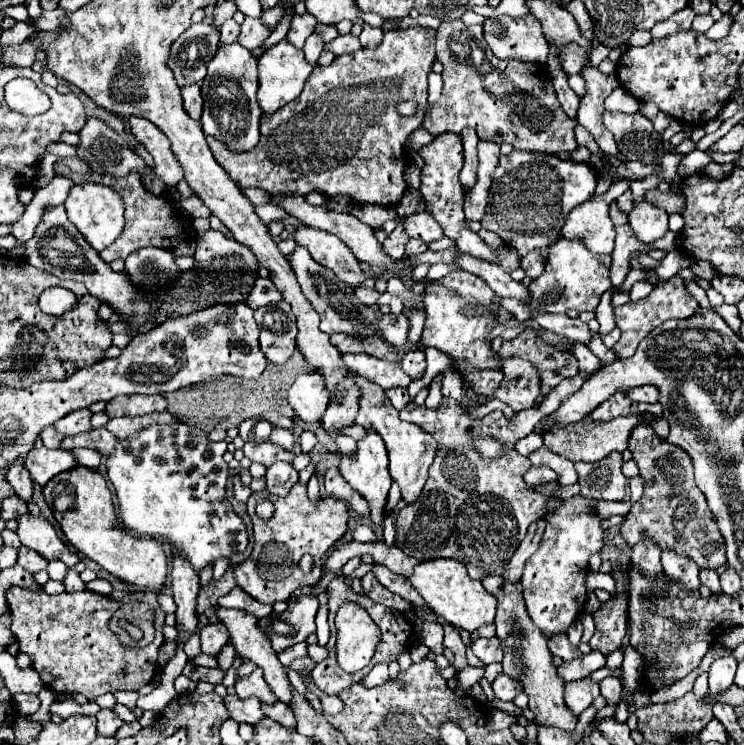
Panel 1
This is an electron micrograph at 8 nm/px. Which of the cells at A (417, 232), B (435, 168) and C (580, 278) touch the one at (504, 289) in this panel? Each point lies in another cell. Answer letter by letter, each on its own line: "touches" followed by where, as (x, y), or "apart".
A: apart
B: touches (475, 257)
C: touches (519, 298)

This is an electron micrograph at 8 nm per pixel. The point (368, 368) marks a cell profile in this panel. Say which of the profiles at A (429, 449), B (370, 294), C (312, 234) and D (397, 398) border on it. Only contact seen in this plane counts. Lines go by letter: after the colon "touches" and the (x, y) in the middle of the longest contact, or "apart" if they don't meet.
A: touches (369, 379)
B: apart
C: apart
D: touches (396, 387)

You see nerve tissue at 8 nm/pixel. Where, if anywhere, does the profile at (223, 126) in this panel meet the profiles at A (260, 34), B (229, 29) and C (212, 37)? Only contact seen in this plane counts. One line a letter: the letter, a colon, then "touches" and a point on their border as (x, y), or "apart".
A: touches (243, 47)
B: touches (229, 43)
C: touches (208, 62)

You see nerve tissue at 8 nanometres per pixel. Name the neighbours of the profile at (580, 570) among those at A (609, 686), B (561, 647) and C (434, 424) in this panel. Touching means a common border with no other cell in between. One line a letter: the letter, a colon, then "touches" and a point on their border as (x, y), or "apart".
A: apart
B: touches (556, 635)
C: touches (571, 496)

